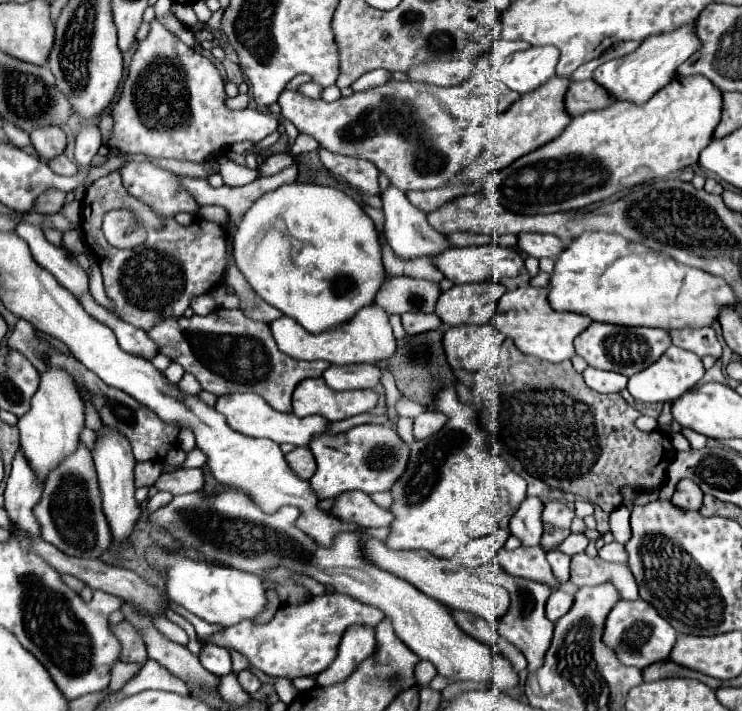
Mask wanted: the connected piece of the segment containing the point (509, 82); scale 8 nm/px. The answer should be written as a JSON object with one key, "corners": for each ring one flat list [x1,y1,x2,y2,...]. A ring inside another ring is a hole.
{"corners":[[552,46,514,52,502,64,500,78,510,90,518,94,532,92,556,74,558,56,560,56,558,48,552,48]]}

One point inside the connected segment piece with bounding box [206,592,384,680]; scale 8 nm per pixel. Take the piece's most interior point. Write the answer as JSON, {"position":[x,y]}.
{"position":[302,640]}

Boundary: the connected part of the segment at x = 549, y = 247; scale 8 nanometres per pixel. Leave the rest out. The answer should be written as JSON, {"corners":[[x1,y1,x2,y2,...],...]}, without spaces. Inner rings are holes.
{"corners":[[522,232,518,236,518,248,534,258,556,258,564,250,564,242,556,236,544,236,536,232]]}

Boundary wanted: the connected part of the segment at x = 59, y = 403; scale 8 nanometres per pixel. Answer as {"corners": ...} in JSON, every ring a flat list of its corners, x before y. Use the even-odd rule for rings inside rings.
{"corners":[[60,368,44,372,40,388,30,402,30,410,16,426,20,430,20,450,24,458,28,458,28,464,32,464,36,478,44,484,48,472,52,472,52,468,56,468,64,456,70,456,70,452,74,452,80,444,80,432,84,428,84,402,78,396,72,376,68,372,60,372]]}

